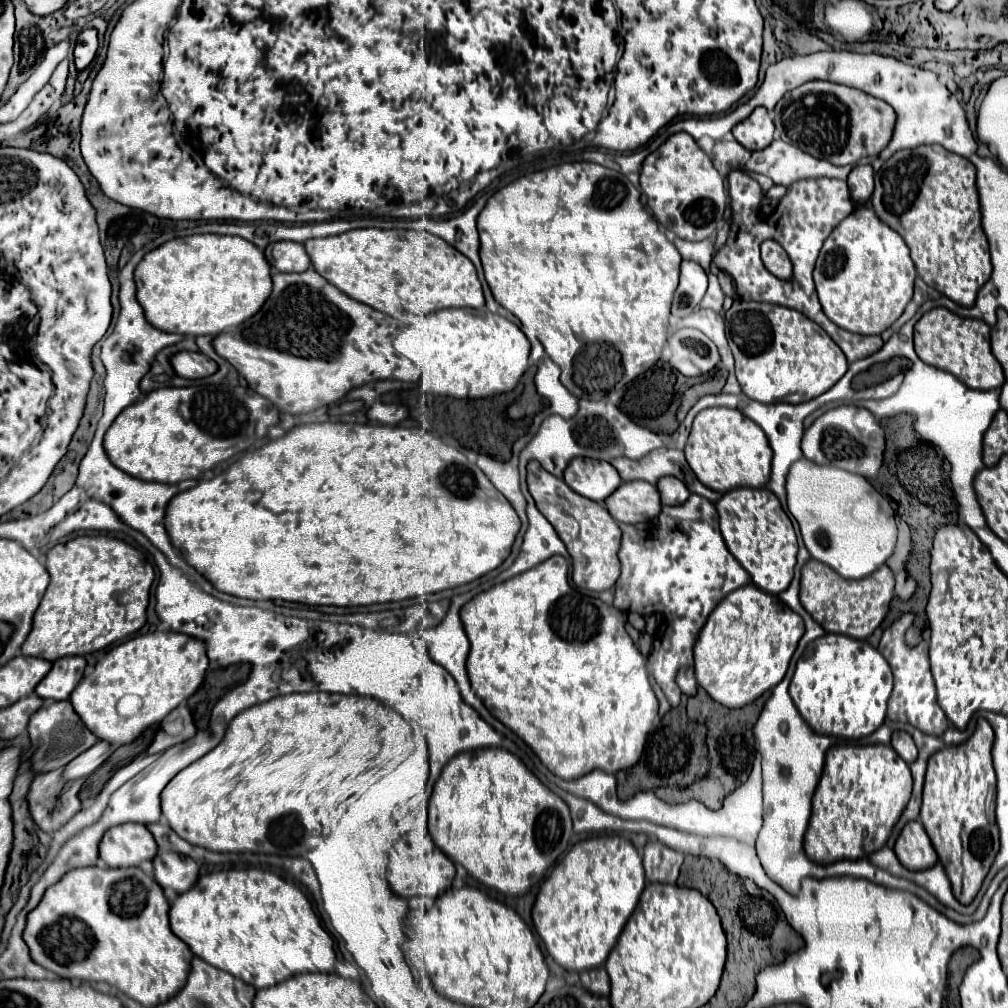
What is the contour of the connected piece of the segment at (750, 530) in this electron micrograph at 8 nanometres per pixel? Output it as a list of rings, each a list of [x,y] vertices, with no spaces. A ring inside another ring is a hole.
[[[741,487],[721,497],[717,503],[717,513],[727,549],[751,575],[753,583],[771,595],[785,591],[793,579],[793,569],[797,563],[797,537],[779,499],[765,487]]]

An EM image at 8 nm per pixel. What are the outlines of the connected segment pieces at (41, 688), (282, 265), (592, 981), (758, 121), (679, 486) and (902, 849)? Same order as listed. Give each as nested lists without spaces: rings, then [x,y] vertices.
[[[61,657],[53,663],[51,671],[43,677],[43,681],[37,685],[35,693],[43,699],[51,701],[63,701],[69,699],[71,691],[83,677],[85,669],[85,657]]]
[[[279,241],[265,249],[265,257],[271,267],[283,273],[303,273],[311,267],[311,259],[301,243]]]
[[[605,967],[581,971],[581,983],[587,991],[601,995],[601,997],[609,997],[609,975],[607,975]]]
[[[757,107],[745,121],[733,127],[733,137],[749,151],[757,151],[767,147],[773,141],[775,125],[767,115],[765,107]]]
[[[663,477],[657,487],[661,491],[663,505],[681,505],[691,495],[691,491],[687,489],[687,485],[681,479],[675,479],[675,477]]]
[[[911,821],[903,827],[895,843],[895,853],[911,871],[923,871],[937,863],[937,853],[919,821]]]

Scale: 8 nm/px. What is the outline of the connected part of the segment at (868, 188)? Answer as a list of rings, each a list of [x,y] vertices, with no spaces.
[[[859,163],[849,173],[851,197],[857,203],[865,203],[873,193],[873,167],[869,163]]]

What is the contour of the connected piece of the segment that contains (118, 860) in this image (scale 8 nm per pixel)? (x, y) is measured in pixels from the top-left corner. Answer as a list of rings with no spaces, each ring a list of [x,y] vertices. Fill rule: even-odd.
[[[141,823],[111,827],[99,843],[99,857],[109,867],[137,867],[143,861],[151,861],[155,853],[157,843]]]

